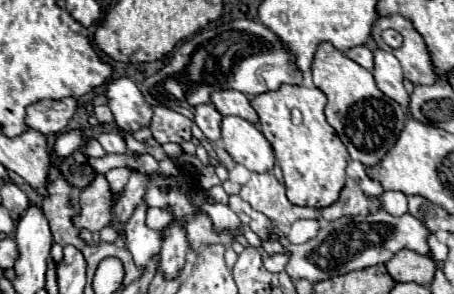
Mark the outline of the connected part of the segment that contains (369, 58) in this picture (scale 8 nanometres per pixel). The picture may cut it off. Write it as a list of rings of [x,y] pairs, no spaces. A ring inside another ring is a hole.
[[[359,45],[359,47],[353,47],[345,53],[349,59],[353,59],[355,63],[359,63],[361,67],[365,67],[367,71],[373,69],[373,53],[365,47],[365,45]]]

